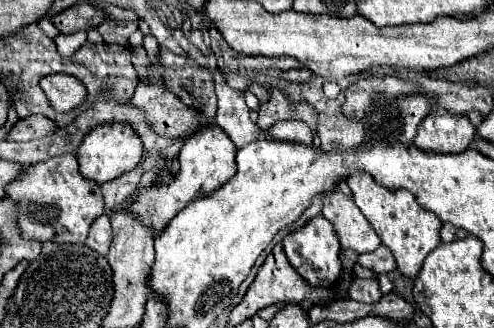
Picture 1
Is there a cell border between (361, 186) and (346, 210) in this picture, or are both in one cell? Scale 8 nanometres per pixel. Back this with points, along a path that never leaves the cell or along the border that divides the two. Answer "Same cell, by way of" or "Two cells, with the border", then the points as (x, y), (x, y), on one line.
Two cells, with the border (345, 179), (347, 185), (351, 188), (357, 207), (359, 207), (361, 213), (365, 215), (367, 221), (373, 226), (382, 244)

